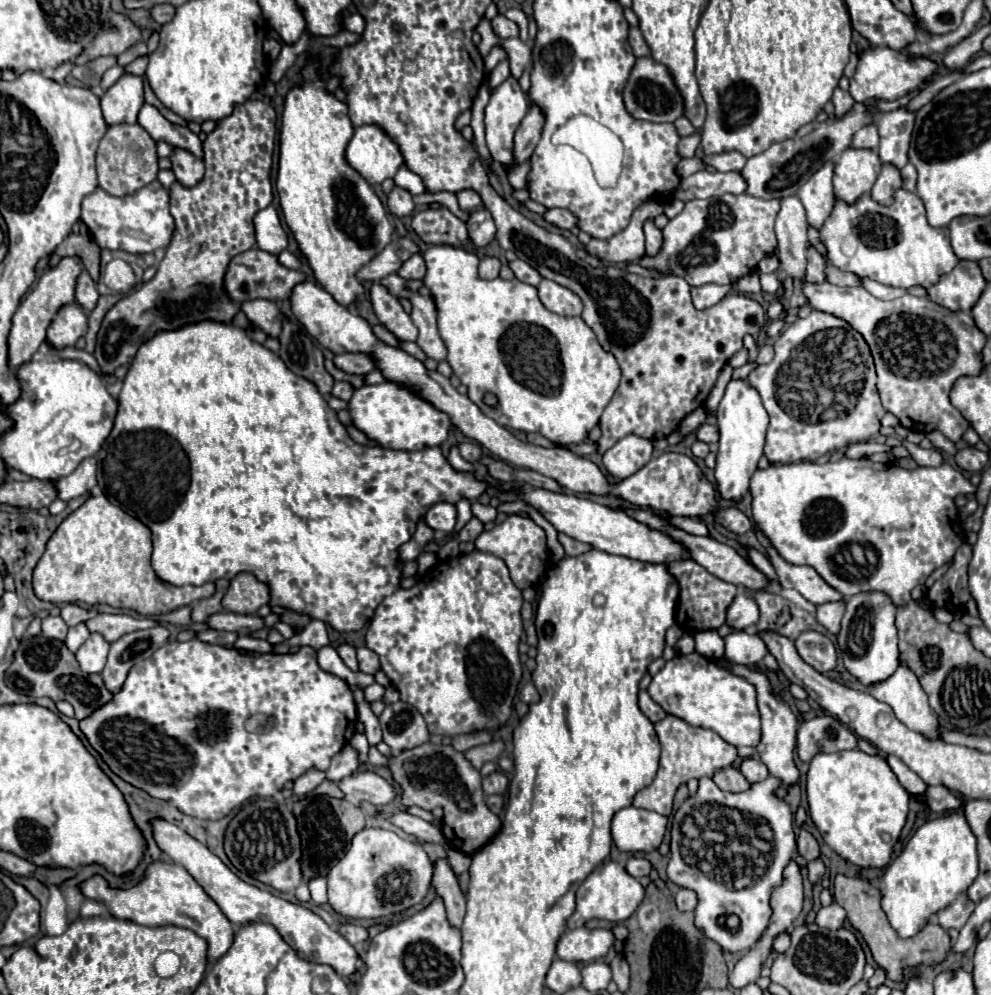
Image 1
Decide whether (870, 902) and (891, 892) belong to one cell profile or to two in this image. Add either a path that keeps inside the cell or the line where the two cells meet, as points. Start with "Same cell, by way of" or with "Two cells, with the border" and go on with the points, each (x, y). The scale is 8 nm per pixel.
Two cells, with the border (876, 884), (877, 889), (880, 891), (882, 910), (884, 910), (885, 915), (888, 917), (888, 922), (897, 934)

